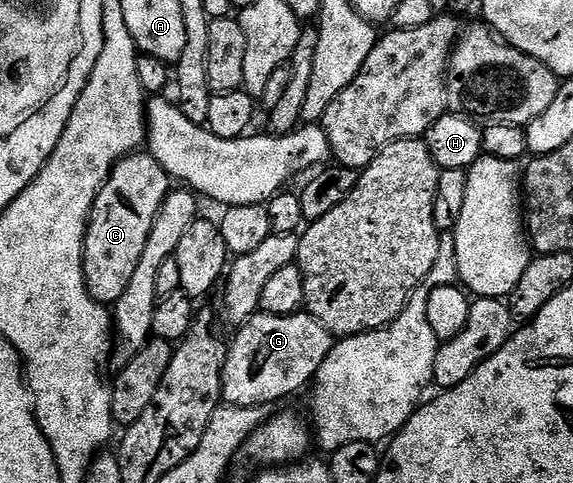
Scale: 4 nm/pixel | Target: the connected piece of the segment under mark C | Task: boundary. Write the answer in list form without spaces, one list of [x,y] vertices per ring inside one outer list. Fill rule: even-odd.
[[[142,150],[125,156],[110,171],[110,176],[94,199],[82,247],[84,278],[90,296],[97,304],[112,306],[120,294],[124,294],[140,262],[140,254],[144,254],[148,230],[152,230],[152,222],[156,222],[156,214],[171,190],[170,175],[152,154]]]

